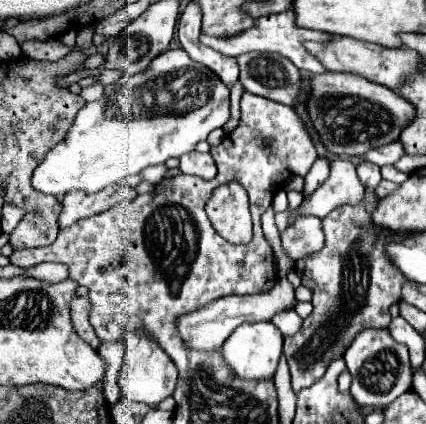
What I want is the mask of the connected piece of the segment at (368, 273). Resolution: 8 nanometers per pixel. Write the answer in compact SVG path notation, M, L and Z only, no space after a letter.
M366 188L364 204L346 204L332 210L322 220L326 234L324 248L298 260L294 266L302 278L302 284L312 290L314 306L300 332L284 338L284 354L290 364L294 392L312 386L318 378L322 378L328 364L344 356L358 332L366 328L388 328L390 324L390 306L400 300L406 276L388 260L388 256L384 256L384 240L360 228L360 220L372 220L370 214L376 204L378 196L372 188Z

